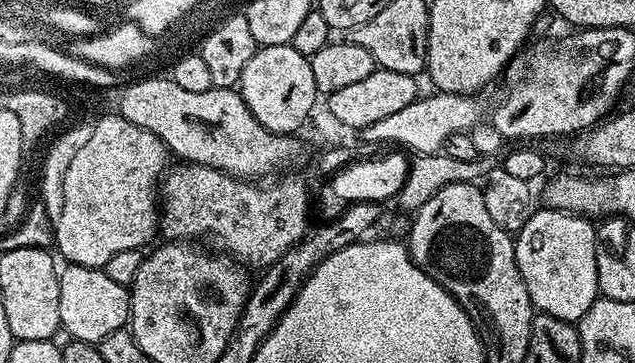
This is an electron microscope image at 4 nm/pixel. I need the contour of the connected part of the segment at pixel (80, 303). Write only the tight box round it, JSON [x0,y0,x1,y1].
[59,263,131,345]

